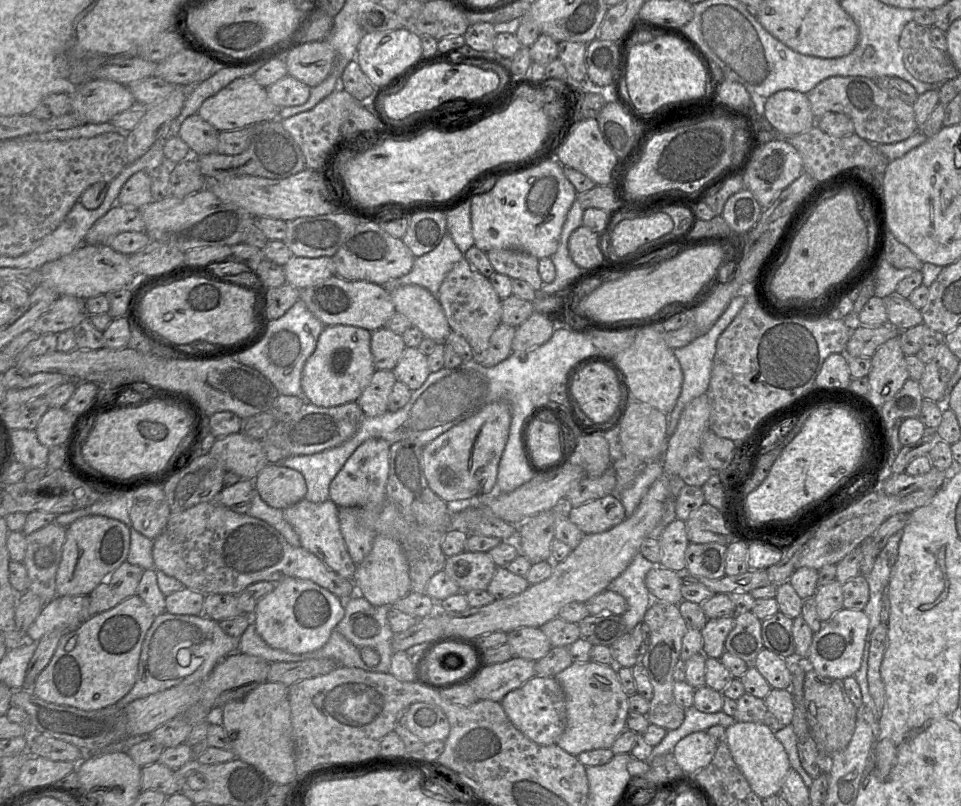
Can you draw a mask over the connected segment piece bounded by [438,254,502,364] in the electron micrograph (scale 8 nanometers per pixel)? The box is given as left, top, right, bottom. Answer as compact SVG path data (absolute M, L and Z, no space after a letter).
M464 257L446 275L438 292L451 331L464 337L472 347L473 360L482 364L489 339L501 322L501 302L489 279L478 272Z

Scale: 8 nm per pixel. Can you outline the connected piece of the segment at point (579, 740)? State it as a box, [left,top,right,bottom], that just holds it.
[556,661,629,756]

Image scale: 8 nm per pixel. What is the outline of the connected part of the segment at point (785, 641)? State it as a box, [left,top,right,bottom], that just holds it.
[761,611,795,660]

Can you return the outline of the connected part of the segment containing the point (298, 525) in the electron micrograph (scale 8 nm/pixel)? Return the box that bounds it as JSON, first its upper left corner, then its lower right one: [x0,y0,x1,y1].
[283,499,356,580]

